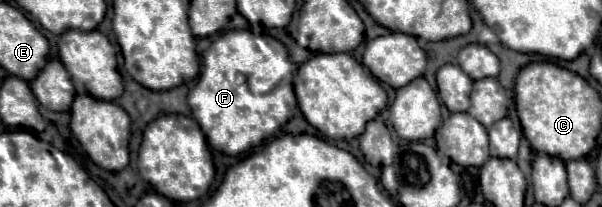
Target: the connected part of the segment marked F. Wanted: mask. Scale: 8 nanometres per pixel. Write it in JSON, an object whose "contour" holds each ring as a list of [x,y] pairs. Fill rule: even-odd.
{"contour":[[[248,29],[226,31],[202,53],[202,71],[198,85],[188,94],[188,105],[191,116],[200,123],[210,147],[226,155],[240,155],[260,145],[276,129],[280,129],[297,108],[297,100],[291,79],[293,69],[297,66],[286,55],[286,47],[266,34],[254,34]],[[224,69],[236,69],[236,75],[226,75]]]}

